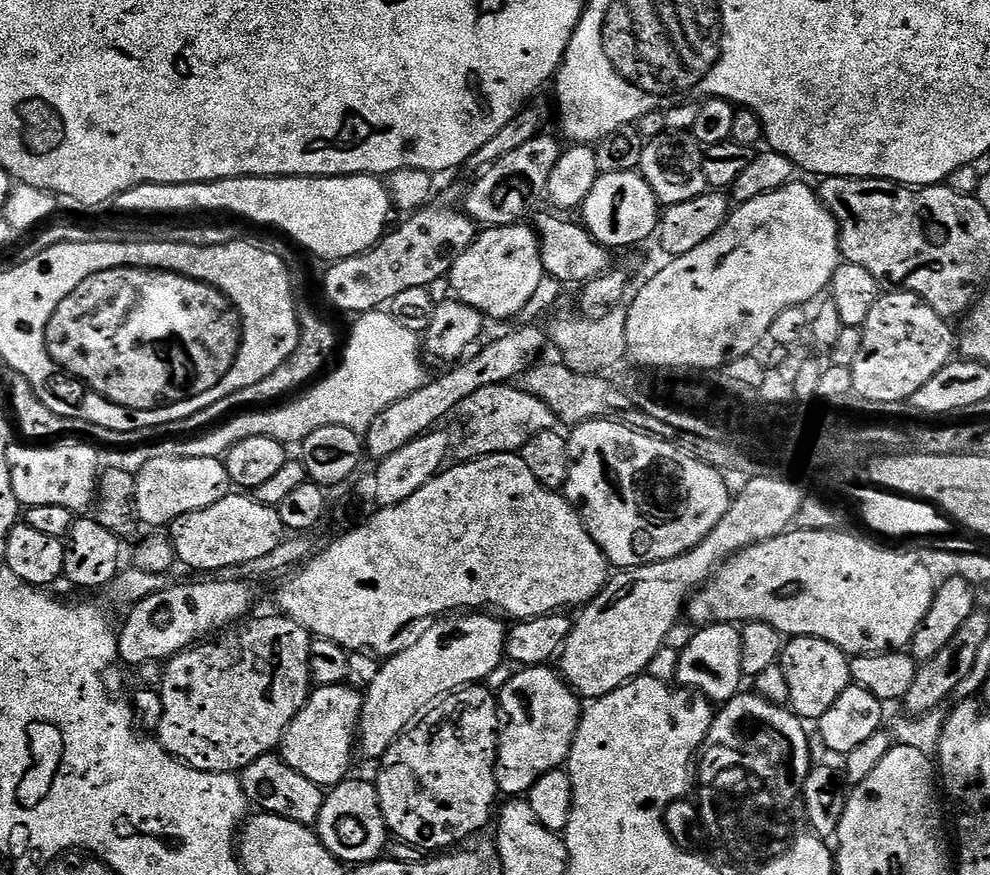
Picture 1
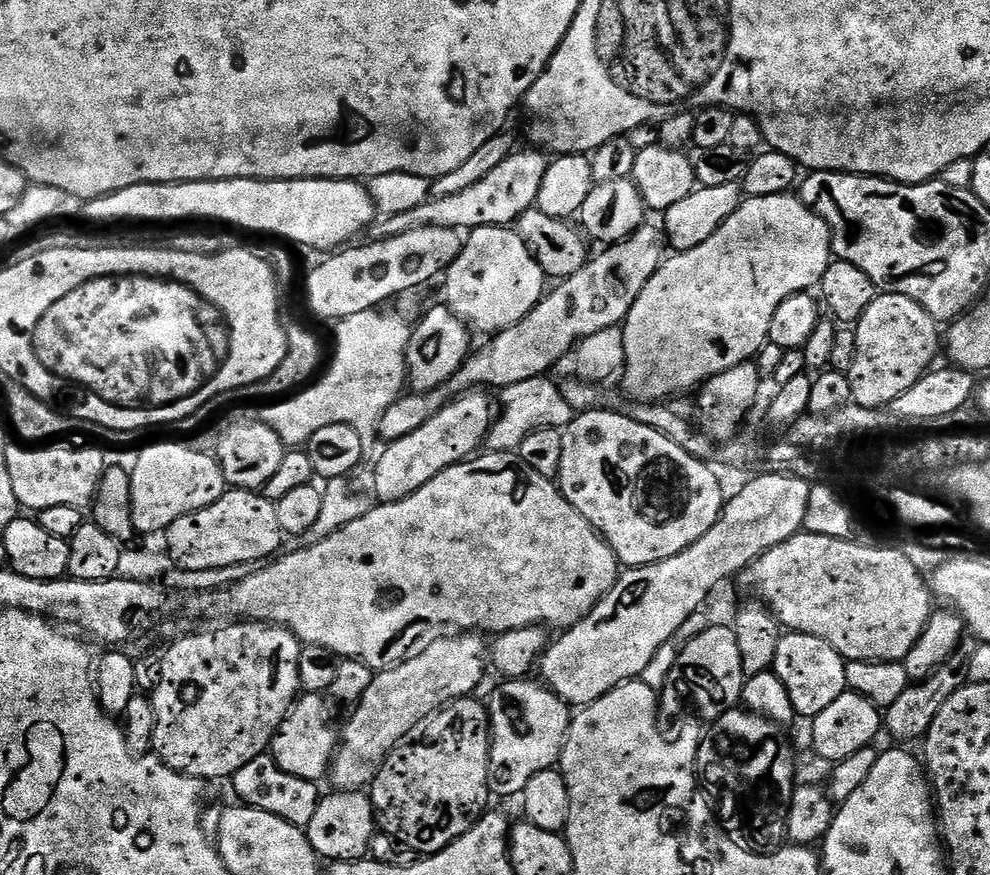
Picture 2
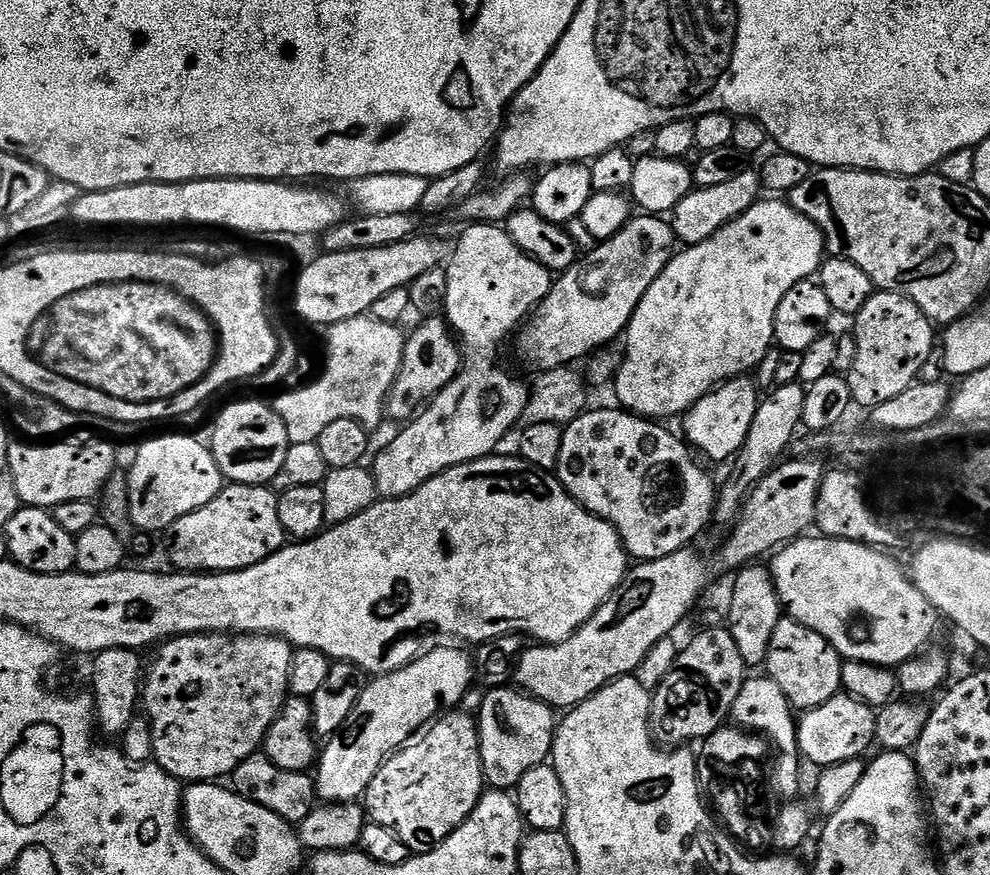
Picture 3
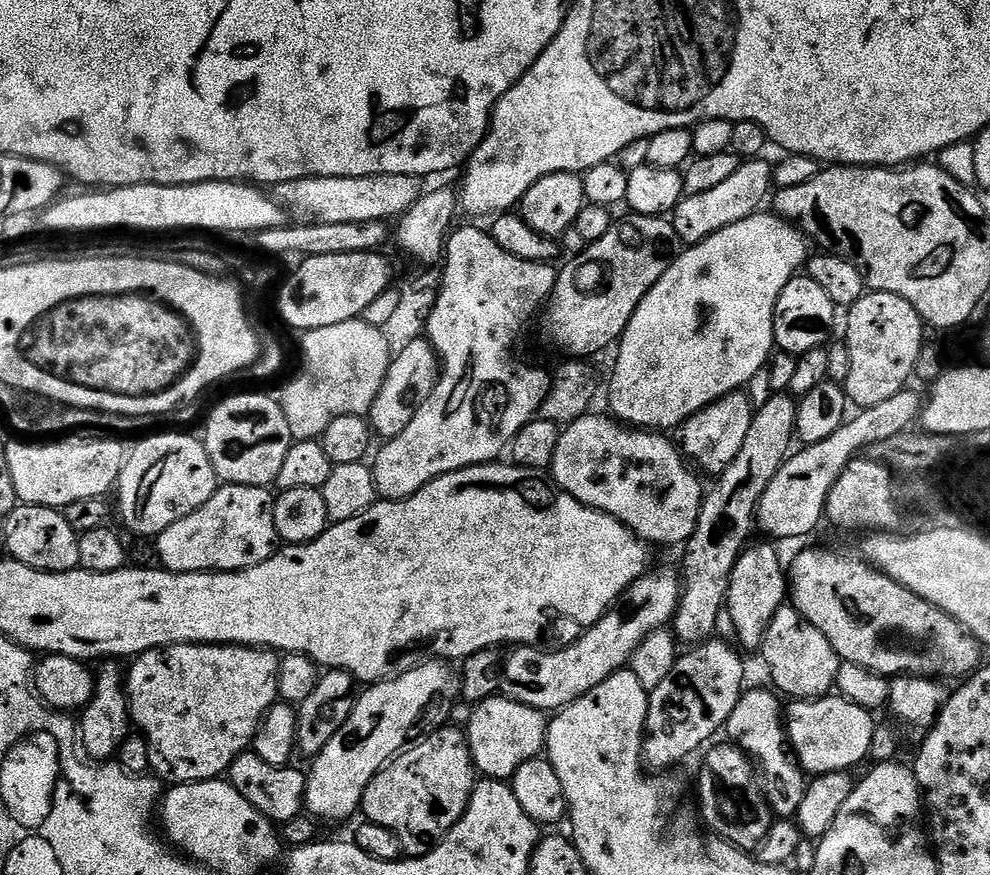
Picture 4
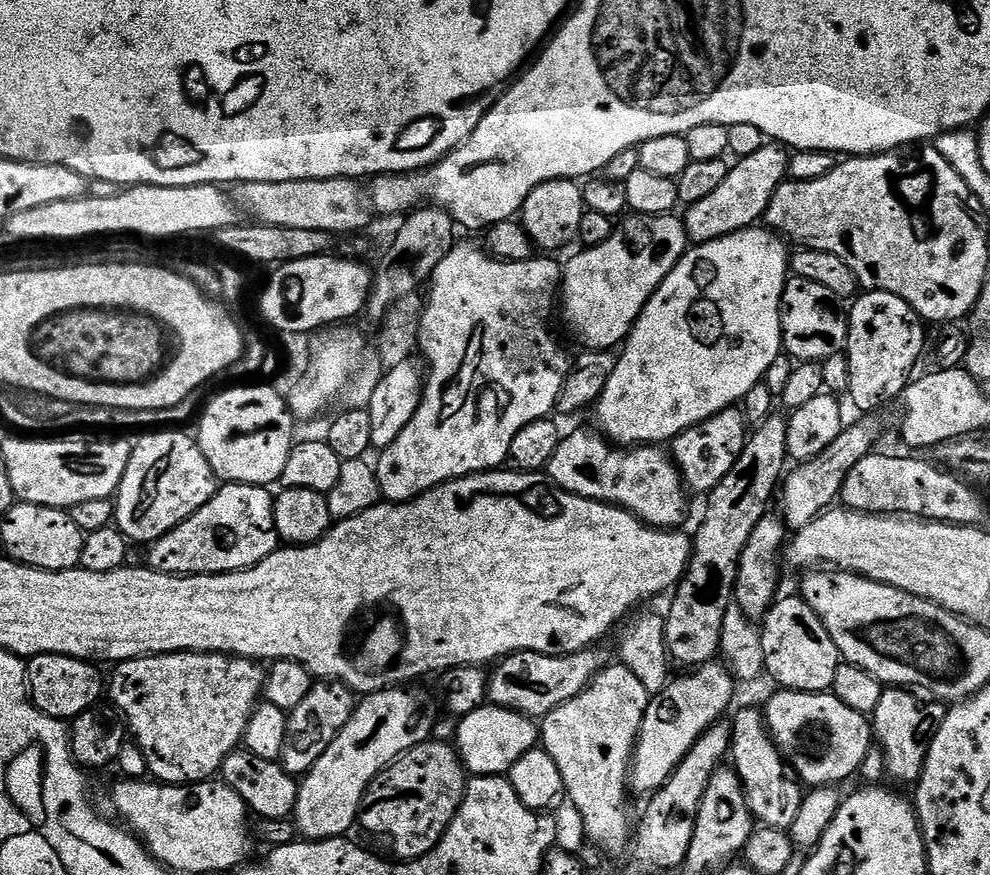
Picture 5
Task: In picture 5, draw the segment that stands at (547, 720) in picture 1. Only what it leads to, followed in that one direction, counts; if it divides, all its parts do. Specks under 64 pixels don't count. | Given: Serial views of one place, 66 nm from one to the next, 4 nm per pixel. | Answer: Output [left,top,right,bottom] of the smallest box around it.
[454,702,538,776]

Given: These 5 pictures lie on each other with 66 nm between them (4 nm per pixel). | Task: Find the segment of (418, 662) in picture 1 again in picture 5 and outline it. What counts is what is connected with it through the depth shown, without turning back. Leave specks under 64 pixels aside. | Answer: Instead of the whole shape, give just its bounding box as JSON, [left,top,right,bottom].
[294,686,438,840]

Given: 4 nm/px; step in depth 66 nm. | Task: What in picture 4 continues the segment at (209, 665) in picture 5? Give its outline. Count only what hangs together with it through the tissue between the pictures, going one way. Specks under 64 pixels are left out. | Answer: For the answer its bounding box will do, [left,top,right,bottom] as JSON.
[126,644,280,784]

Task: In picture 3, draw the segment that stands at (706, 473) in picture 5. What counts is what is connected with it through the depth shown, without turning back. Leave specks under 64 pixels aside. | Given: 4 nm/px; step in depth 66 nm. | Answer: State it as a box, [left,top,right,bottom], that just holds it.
[683,375,762,461]

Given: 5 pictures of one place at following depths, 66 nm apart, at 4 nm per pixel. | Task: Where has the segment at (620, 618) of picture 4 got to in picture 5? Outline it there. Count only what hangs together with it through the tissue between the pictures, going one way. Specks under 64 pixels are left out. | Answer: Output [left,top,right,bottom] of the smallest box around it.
[487,647,605,718]

